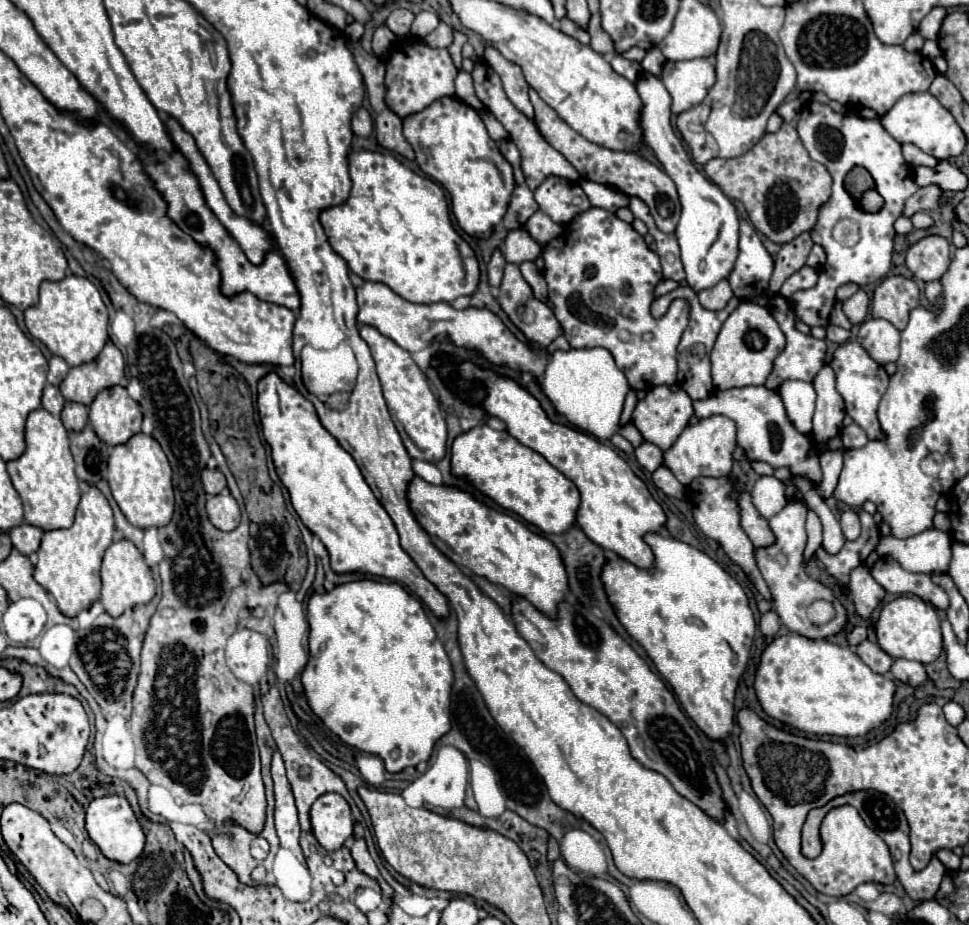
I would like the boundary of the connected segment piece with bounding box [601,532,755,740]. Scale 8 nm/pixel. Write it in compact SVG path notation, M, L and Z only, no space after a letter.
M649 532L643 540L651 546L655 562L653 570L637 568L635 564L615 558L607 560L601 570L601 582L615 616L653 660L659 674L671 684L681 706L693 722L713 740L725 740L733 728L733 702L737 682L747 666L751 642L755 636L755 618L749 608L743 588L707 554L671 538L665 532Z

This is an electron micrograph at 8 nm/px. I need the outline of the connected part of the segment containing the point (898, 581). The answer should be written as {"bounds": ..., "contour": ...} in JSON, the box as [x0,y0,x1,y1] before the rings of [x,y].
{"bounds":[871,556,949,610],"contour":[[[883,556],[871,568],[873,578],[891,594],[915,594],[921,600],[933,604],[935,608],[947,610],[949,598],[945,590],[931,582],[927,574],[913,574],[899,566],[897,560]]]}

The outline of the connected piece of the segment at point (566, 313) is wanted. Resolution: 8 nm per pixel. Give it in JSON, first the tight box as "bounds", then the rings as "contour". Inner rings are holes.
{"bounds":[543,208,689,390],"contour":[[[589,208],[579,214],[569,230],[553,238],[543,252],[545,260],[545,280],[549,284],[549,302],[553,304],[555,318],[561,322],[563,336],[571,348],[593,348],[603,346],[611,352],[617,362],[617,368],[629,380],[633,390],[651,390],[659,384],[673,384],[677,376],[677,344],[685,326],[689,324],[689,302],[677,298],[671,302],[667,314],[655,320],[649,312],[649,306],[655,296],[655,284],[663,278],[657,252],[653,252],[643,236],[627,222],[619,220],[613,212],[601,208]],[[649,332],[651,340],[645,340],[643,334]]]}

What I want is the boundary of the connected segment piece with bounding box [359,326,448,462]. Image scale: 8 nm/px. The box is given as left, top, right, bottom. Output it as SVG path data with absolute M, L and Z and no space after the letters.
M359 326L359 334L361 334L361 338L369 344L369 348L371 348L371 354L373 354L373 360L375 360L375 364L377 364L377 376L379 376L379 380L381 380L381 386L383 386L383 396L385 396L385 402L387 402L387 406L389 406L389 412L391 412L391 418L393 418L393 422L395 422L395 426L397 426L397 430L399 430L399 434L401 434L401 438L403 438L403 444L405 444L405 448L407 448L407 452L409 452L409 456L413 458L413 460L427 460L427 462L437 462L437 460L441 460L443 456L445 456L445 444L447 444L447 428L445 428L445 418L443 418L443 414L441 414L441 408L439 408L439 402L437 402L436 396L431 392L431 388L429 388L429 384L427 384L427 380L425 380L425 376L423 376L423 372L419 370L418 364L429 364L427 370L430 365L430 359L435 356L435 351L433 350L433 344L438 342L438 340L448 340L445 337L440 336L433 343L431 343L427 348L421 350L421 353L412 354L413 358L411 358L411 354L407 352L407 350L403 350L401 346L397 346L391 338L387 338L387 336L383 336L375 326Z

